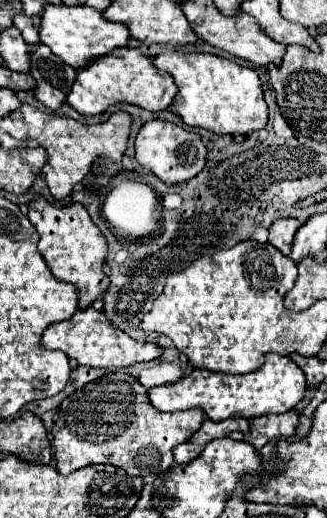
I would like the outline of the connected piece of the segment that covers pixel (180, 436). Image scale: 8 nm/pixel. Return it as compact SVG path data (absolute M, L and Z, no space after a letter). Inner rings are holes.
M112 373L86 383L62 401L52 429L56 467L62 475L70 475L86 465L110 463L130 475L162 475L174 463L172 449L188 441L200 429L202 421L204 411L200 407L174 413L154 409L148 391L136 377Z

